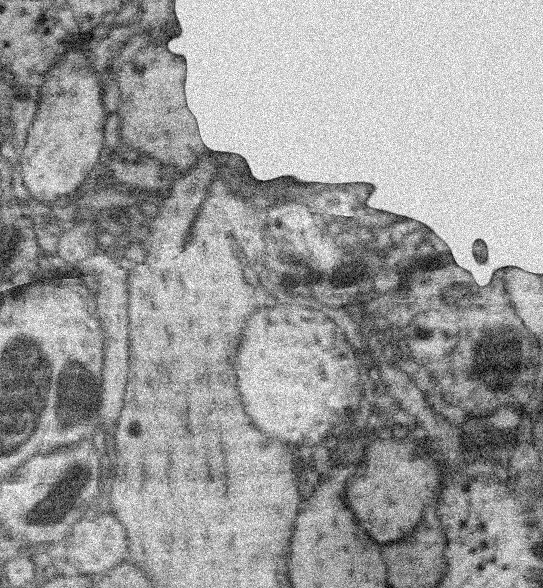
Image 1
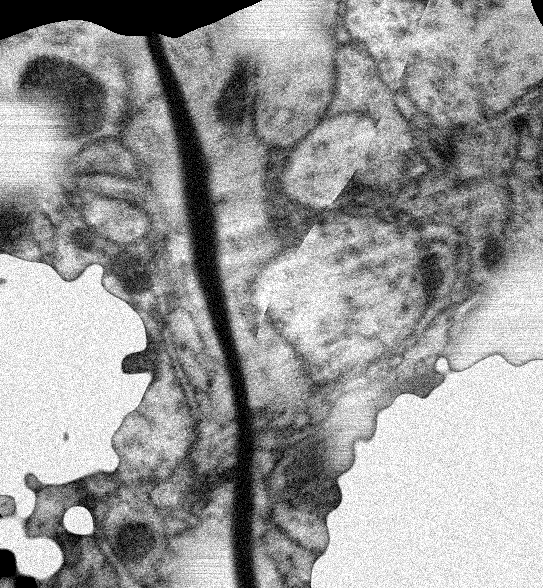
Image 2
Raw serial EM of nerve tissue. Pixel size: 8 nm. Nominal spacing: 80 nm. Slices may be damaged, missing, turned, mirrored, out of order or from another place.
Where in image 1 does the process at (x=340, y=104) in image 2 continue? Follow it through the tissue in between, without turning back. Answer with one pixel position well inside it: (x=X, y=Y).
(x=413, y=565)

